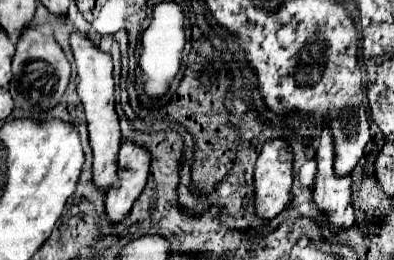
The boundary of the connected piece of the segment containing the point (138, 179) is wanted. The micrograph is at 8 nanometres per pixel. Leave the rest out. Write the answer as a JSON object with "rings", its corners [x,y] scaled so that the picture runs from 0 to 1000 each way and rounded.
{"rings":[[[312,550],[302,581],[302,712],[266,758],[266,827],[277,858],[307,858],[343,765],[358,750],[378,673],[378,588],[338,550]]]}

